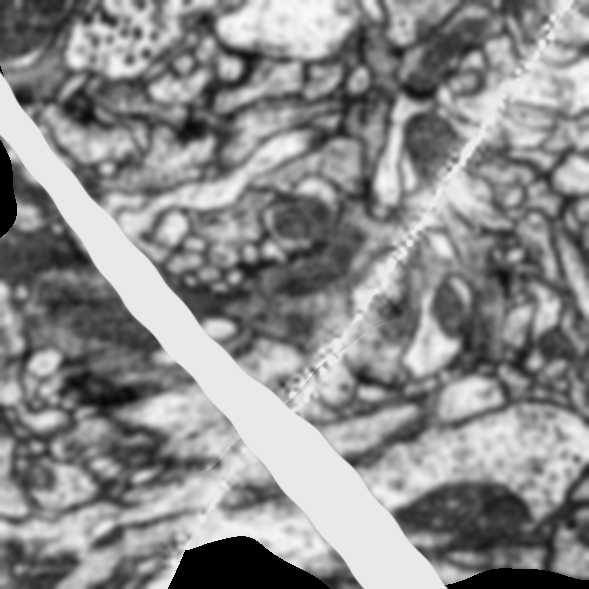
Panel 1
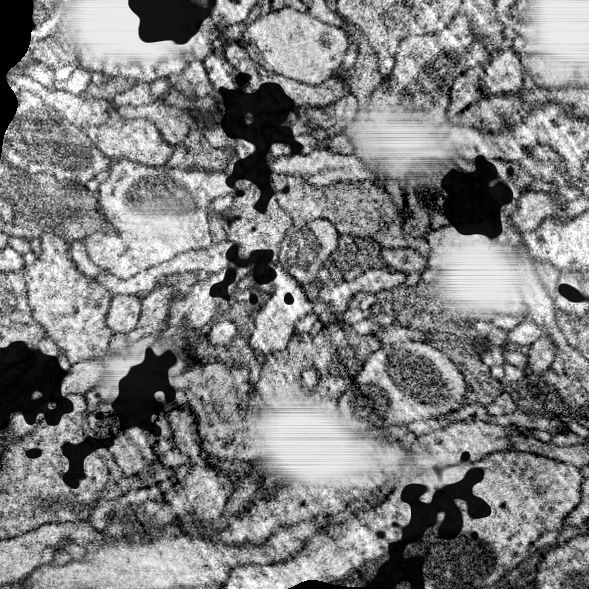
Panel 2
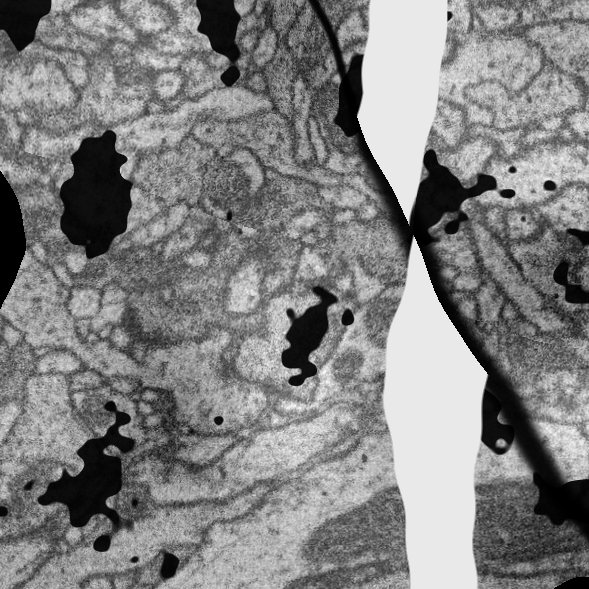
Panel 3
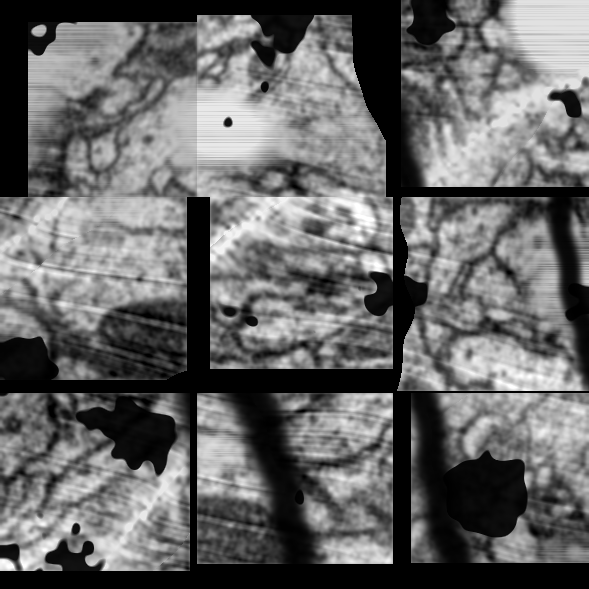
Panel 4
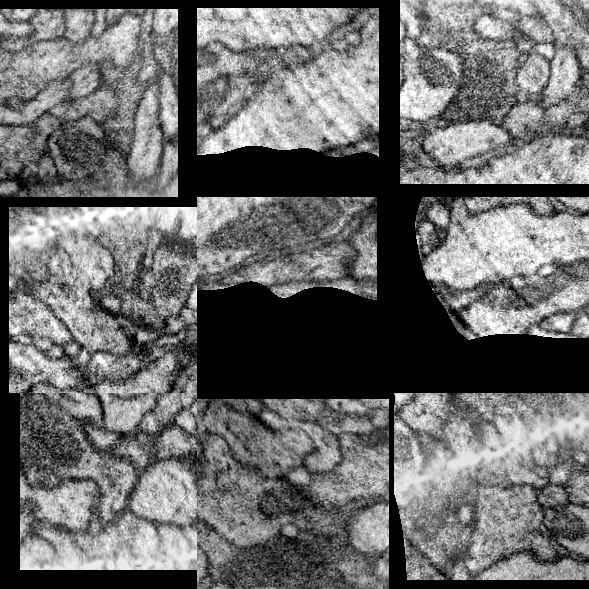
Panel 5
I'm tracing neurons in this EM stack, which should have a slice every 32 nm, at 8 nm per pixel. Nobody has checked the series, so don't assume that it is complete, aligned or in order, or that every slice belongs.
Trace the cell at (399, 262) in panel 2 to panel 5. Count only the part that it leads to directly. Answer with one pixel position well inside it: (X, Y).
(32, 551)

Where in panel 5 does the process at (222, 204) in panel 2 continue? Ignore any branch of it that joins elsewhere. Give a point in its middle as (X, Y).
(375, 529)

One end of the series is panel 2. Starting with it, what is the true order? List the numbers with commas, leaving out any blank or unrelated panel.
2, 4, 3, 1, 5

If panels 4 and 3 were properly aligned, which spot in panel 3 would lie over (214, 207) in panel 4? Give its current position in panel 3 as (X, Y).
(139, 32)

